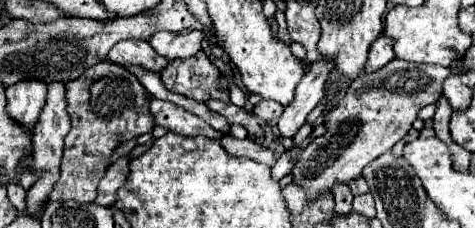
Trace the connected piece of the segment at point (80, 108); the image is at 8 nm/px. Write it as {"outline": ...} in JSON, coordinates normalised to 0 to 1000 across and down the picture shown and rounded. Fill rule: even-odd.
{"outline":[[[211,268],[181,303],[173,338],[156,346],[156,364],[139,373],[139,452],[152,566],[135,610],[131,759],[114,811],[114,838],[105,846],[105,882],[160,873],[168,890],[194,890],[202,864],[206,794],[223,759],[236,662],[253,627],[320,575],[324,522],[312,487],[316,443],[307,390],[265,294]]]}

